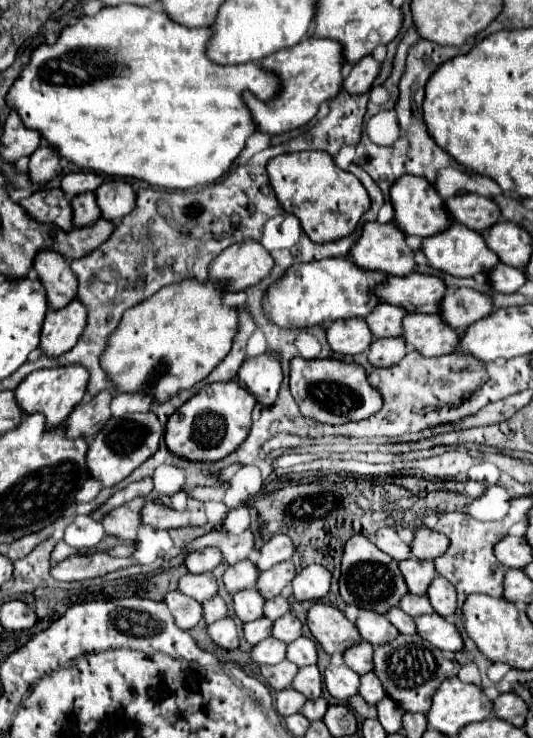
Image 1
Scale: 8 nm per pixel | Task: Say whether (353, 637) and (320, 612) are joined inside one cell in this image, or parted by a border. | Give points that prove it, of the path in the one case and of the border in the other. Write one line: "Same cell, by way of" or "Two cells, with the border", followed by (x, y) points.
Same cell, by way of (335, 628)

